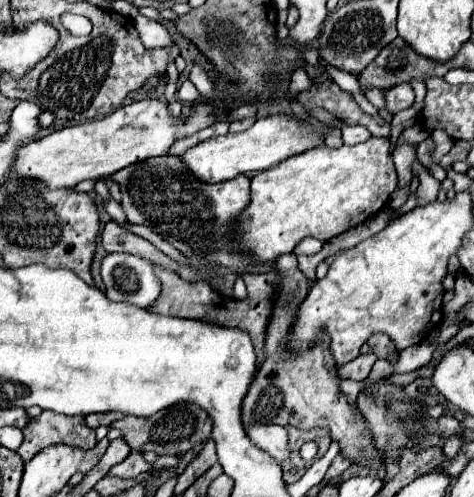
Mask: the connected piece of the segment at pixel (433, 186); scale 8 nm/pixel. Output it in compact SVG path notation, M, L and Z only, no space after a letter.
M419 161L413 163L413 175L419 179L419 187L415 191L417 207L433 203L437 199L437 193L439 193L439 181Z

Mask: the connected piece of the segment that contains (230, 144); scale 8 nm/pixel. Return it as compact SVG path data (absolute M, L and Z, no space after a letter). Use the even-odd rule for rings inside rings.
M273 115L257 119L255 125L243 133L227 133L223 137L211 137L207 141L201 141L195 147L187 149L185 155L179 155L179 159L185 161L187 169L201 183L221 183L233 179L239 173L255 173L261 169L271 169L277 163L285 161L287 157L319 145L323 145L323 131L311 129L307 121L295 117Z

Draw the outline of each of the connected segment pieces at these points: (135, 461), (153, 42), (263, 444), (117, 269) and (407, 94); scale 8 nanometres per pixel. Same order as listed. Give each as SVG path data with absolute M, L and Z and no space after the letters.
M131 451L125 461L121 461L119 465L115 465L115 467L109 471L109 475L111 475L111 477L131 479L131 477L137 477L139 473L143 473L143 471L149 471L149 469L151 469L151 465L143 459L143 453Z
M141 13L135 17L135 29L139 31L143 45L147 45L147 47L163 47L163 45L173 43L171 35L167 33L167 29L163 25L159 25L157 21L153 21Z
M249 425L249 427L245 427L245 433L259 449L267 451L277 461L283 461L283 459L289 457L285 427L279 427L279 425Z
M109 253L101 263L101 279L105 283L105 295L111 301L131 303L139 309L149 309L161 293L161 281L155 277L151 265L141 257L131 257L125 253Z
M395 85L395 89L389 89L385 93L385 99L387 99L387 111L395 115L397 111L409 109L415 101L415 95L411 85Z

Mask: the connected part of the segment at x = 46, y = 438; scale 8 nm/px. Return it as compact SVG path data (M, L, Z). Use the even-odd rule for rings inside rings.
M43 411L39 417L33 417L23 429L23 443L17 453L27 463L41 449L61 443L79 449L93 449L97 445L95 429L87 427L83 415L67 417L53 411Z

